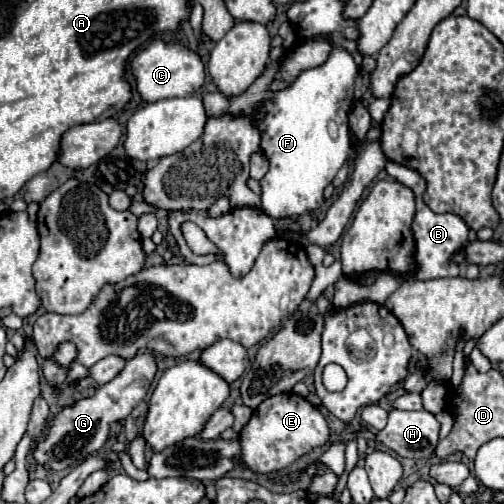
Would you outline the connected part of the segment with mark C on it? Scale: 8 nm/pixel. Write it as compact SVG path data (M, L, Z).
M162 38L150 40L130 58L130 70L136 80L136 90L144 102L156 102L174 96L192 96L204 84L204 64L196 52L182 42L164 42Z

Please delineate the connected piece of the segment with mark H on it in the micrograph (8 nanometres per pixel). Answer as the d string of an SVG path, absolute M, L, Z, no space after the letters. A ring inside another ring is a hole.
M392 410L386 426L376 432L374 442L402 458L428 460L438 446L438 430L440 422L426 410Z

